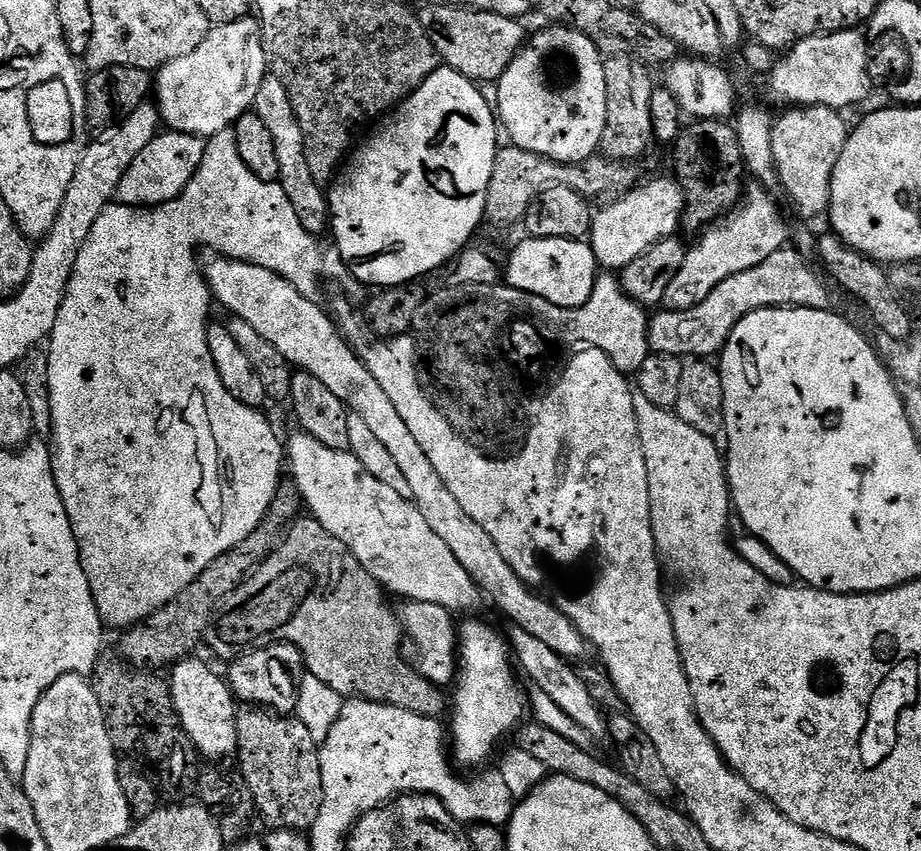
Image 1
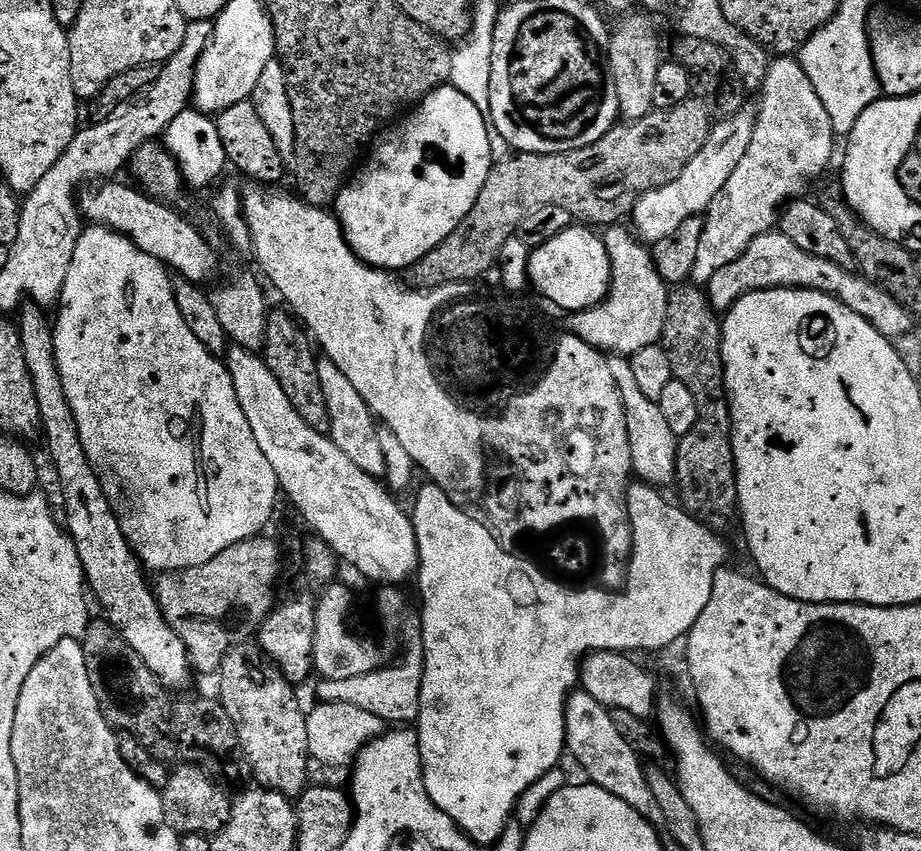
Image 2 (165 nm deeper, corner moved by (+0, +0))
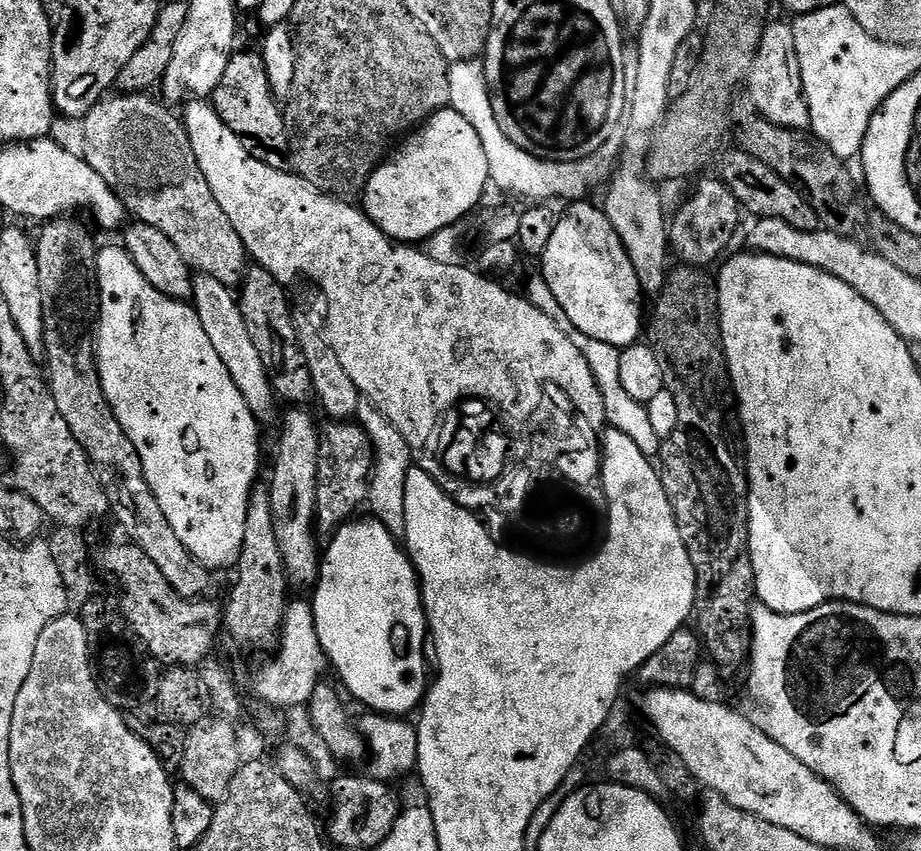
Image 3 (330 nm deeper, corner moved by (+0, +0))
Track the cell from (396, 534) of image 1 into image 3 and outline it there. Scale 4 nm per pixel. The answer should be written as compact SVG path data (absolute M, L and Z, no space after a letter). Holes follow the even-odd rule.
M197 275L192 282L191 303L198 314L198 322L202 322L202 330L210 334L210 343L214 345L218 358L222 358L226 370L230 370L234 384L238 386L238 390L242 390L242 398L246 398L246 404L256 415L257 421L265 422L264 420L270 419L276 412L278 397L272 391L266 366L262 366L262 357L246 330L246 321L242 318L237 293L222 282L218 282L218 278Z

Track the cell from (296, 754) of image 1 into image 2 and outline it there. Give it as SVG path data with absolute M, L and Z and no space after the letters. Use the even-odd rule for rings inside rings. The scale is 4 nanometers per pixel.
M237 643L230 649L226 658L220 664L218 673L220 679L220 693L218 699L223 704L226 714L236 723L238 738L240 739L239 751L248 755L248 764L256 775L255 783L261 788L268 788L271 792L281 792L289 798L299 798L309 787L308 764L308 735L306 734L306 722L308 721L305 709L300 709L296 701L297 689L281 674L275 664L264 654L264 649L259 643Z

